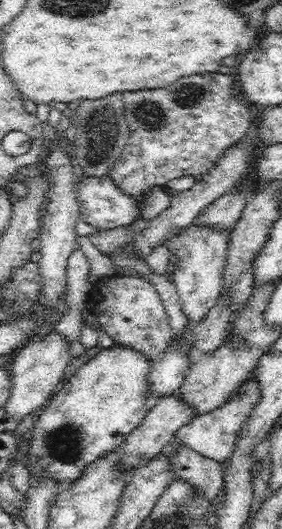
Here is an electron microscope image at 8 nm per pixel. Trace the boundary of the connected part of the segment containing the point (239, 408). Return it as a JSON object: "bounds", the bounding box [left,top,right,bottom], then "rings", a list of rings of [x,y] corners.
{"bounds":[173,377,259,462],"rings":[[[251,377],[235,390],[235,393],[230,396],[230,399],[222,407],[218,407],[214,411],[208,411],[208,413],[198,413],[188,425],[178,429],[173,440],[174,448],[179,443],[184,443],[184,446],[188,446],[188,448],[200,453],[202,456],[219,462],[228,460],[230,455],[234,453],[234,449],[236,449],[236,442],[238,442],[239,433],[242,431],[246,418],[259,402],[258,398],[259,385],[257,384],[257,378]]]}

